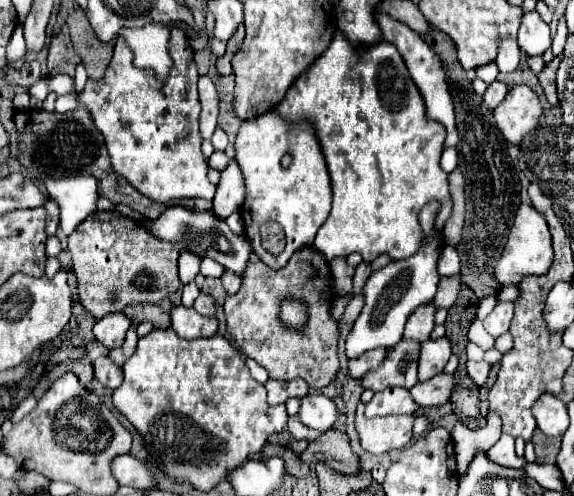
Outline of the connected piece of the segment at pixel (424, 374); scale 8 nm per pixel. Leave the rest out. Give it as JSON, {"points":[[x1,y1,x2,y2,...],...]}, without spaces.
{"points":[[445,337,435,341,425,341,419,353,419,371,417,371,419,381,427,381,433,375,441,373,449,357,451,357,451,343]]}

